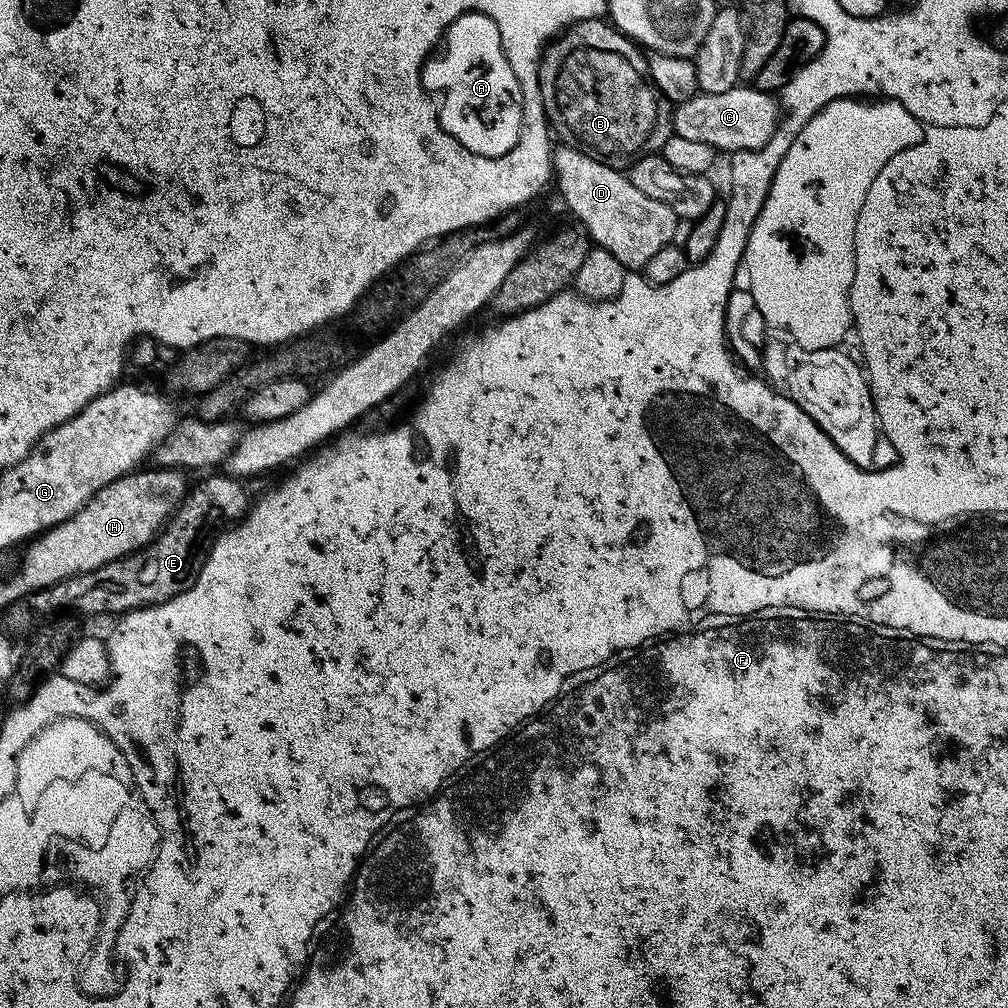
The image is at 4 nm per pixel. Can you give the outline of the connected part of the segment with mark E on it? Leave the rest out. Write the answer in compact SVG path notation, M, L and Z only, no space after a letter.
M216 474L205 475L208 476L205 480L200 480L197 484L195 481L189 487L184 500L172 513L167 524L146 547L114 562L106 562L106 566L98 566L98 570L71 576L54 586L15 600L2 613L2 620L9 628L5 629L12 634L24 631L27 633L45 618L55 618L67 612L81 617L100 616L103 612L123 614L136 608L161 604L190 590L190 586L198 582L198 574L202 574L202 566L212 549L213 540L233 522L245 519L250 507L248 488L244 485L247 483L243 479L229 474L212 475Z

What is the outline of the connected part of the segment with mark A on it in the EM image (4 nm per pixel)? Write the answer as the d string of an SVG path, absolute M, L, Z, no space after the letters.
M467 12L445 30L442 47L424 61L420 85L428 93L436 117L442 118L440 125L448 136L460 141L458 132L462 132L462 142L468 136L490 140L490 134L522 138L526 112L532 105L526 98L525 84L506 58L498 22L490 14Z

